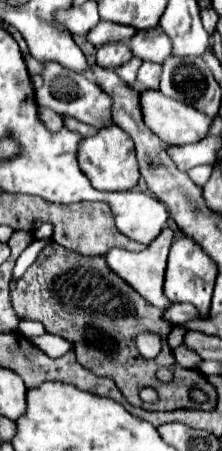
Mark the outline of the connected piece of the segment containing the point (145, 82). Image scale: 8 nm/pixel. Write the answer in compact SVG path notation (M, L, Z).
M142 62L140 70L138 70L138 86L142 90L146 90L146 88L158 88L158 84L160 84L160 72L162 72L160 64Z

